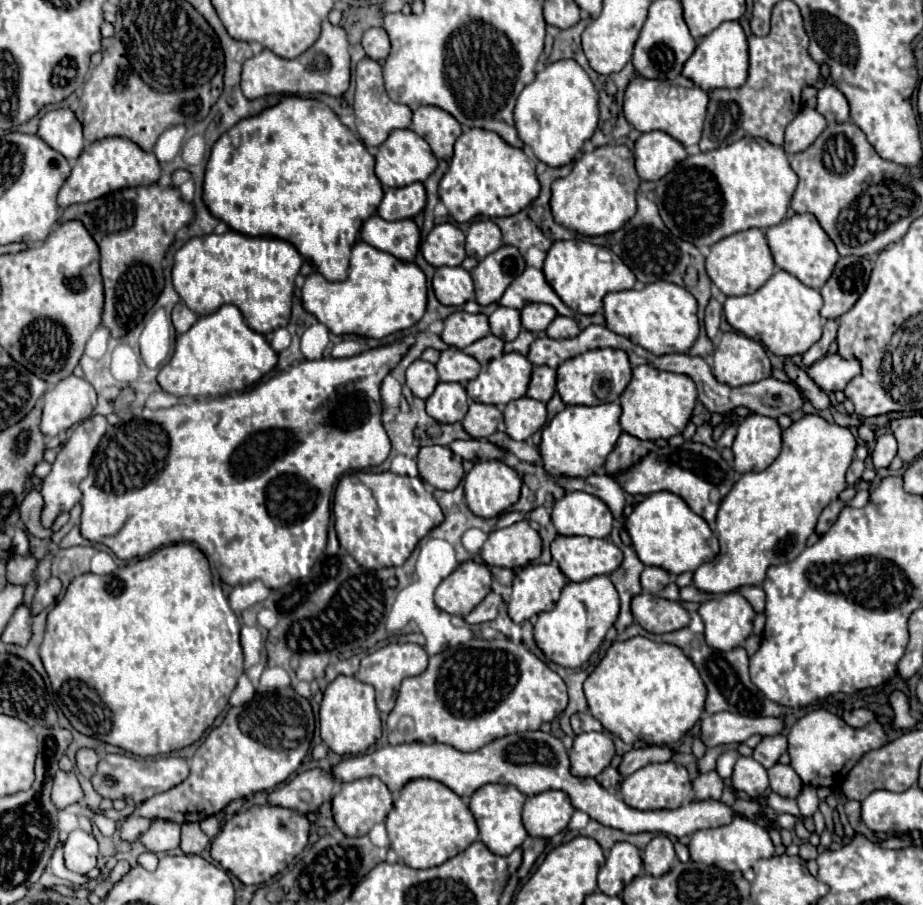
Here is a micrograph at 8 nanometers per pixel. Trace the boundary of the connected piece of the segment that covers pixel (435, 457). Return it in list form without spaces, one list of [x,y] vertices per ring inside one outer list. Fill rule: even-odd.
[[[424,446],[420,448],[416,462],[420,478],[438,490],[456,488],[464,476],[462,458],[448,446]]]

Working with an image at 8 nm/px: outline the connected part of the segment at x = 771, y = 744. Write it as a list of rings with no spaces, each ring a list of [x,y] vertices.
[[[778,734],[778,736],[762,738],[762,742],[754,748],[752,758],[758,760],[764,768],[770,768],[770,766],[774,766],[778,762],[782,752],[786,752],[786,736]]]

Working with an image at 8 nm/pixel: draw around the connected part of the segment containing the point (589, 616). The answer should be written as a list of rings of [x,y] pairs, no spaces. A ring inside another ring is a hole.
[[[594,576],[584,582],[568,582],[556,606],[538,616],[534,640],[546,660],[564,668],[578,668],[590,658],[592,652],[598,650],[608,628],[616,622],[618,610],[618,592],[608,576]]]

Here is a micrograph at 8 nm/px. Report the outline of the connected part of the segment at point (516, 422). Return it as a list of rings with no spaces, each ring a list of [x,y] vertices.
[[[522,396],[512,400],[504,408],[506,434],[514,440],[526,440],[546,422],[546,404]]]

